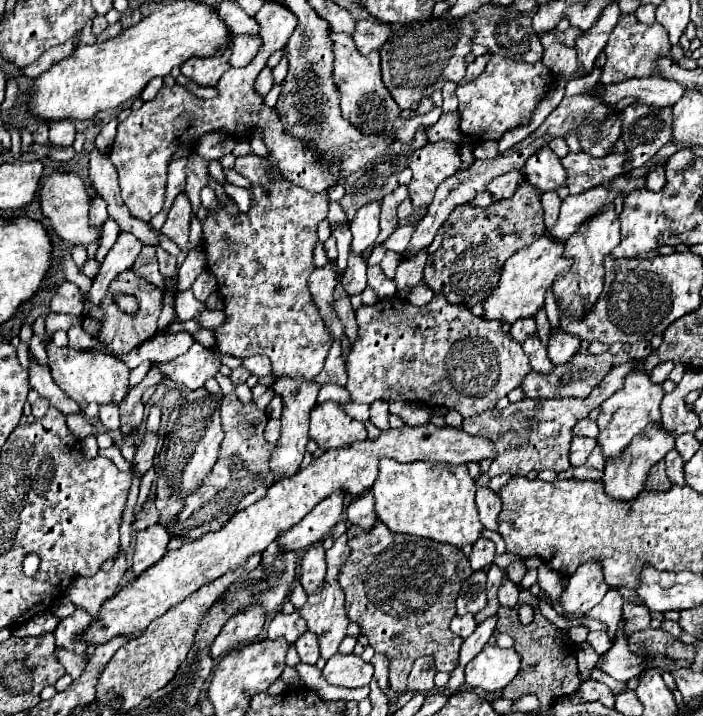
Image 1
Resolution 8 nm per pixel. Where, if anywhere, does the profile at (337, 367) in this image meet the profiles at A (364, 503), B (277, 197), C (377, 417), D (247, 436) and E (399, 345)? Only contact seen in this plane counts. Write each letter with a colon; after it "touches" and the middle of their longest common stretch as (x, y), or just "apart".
A: apart
B: touches (325, 360)
C: apart
D: apart
E: touches (346, 371)

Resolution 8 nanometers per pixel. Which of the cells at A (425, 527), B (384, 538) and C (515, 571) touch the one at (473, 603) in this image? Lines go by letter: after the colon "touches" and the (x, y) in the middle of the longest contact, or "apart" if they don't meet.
A: apart
B: touches (459, 592)
C: apart

